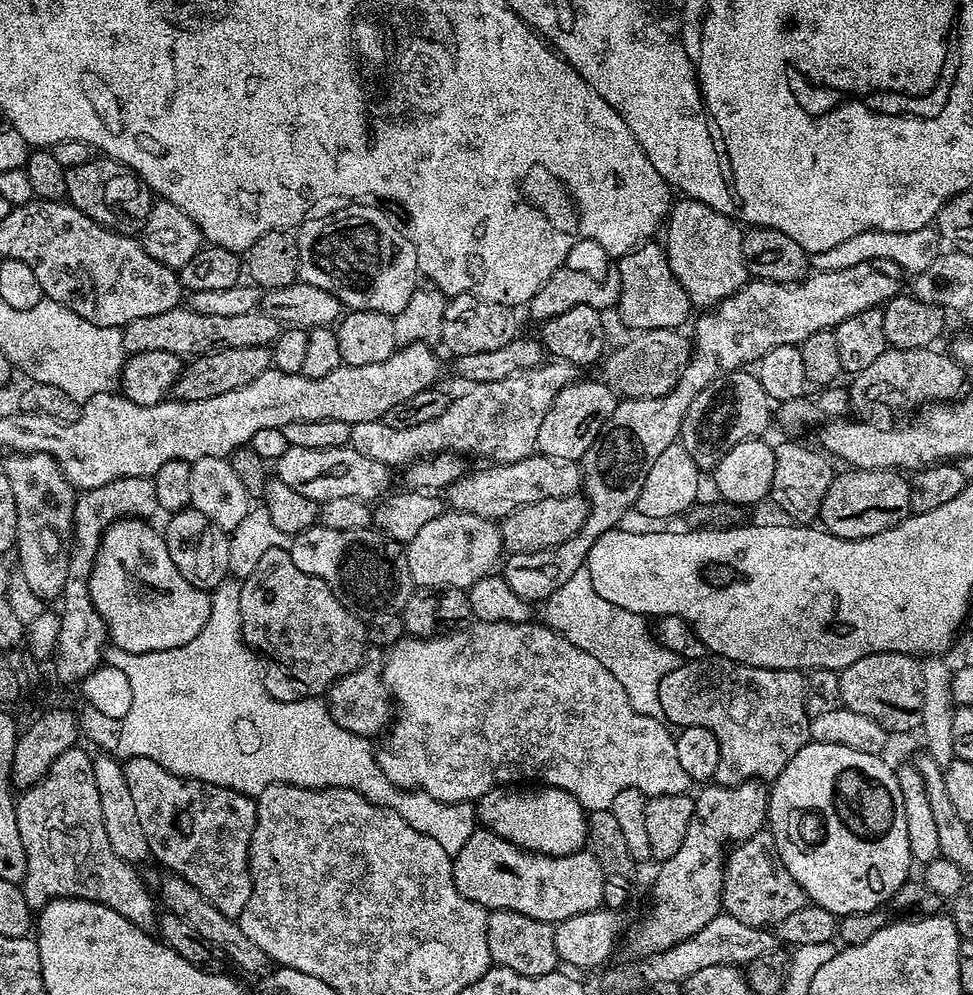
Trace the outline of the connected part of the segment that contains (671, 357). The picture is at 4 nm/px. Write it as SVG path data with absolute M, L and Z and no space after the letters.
M667 328L633 335L633 340L626 341L617 352L607 353L603 361L603 379L620 398L645 400L665 396L678 382L680 372L688 365L694 351L689 337L687 340L684 334L683 331Z

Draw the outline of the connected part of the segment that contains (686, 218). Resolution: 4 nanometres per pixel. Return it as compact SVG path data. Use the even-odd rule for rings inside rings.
M677 199L668 210L663 236L662 247L668 253L670 270L686 290L693 309L711 310L748 283L750 277L742 258L744 232L726 214L718 214L718 210L697 200Z

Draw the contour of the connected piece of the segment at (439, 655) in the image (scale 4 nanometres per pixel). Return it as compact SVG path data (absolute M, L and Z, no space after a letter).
M481 620L447 634L427 638L401 638L392 645L387 656L388 661L382 664L382 675L389 697L394 701L394 723L387 733L389 736L384 749L379 749L378 759L386 778L390 778L390 782L400 788L429 792L434 798L447 804L462 804L479 800L497 786L508 786L513 782L543 782L547 787L566 790L585 810L593 812L611 808L615 796L627 788L638 790L651 798L666 794L685 794L689 791L688 787L693 787L694 782L678 763L676 737L669 725L663 719L634 710L626 690L622 690L622 682L618 682L618 678L614 678L614 674L606 670L606 666L602 666L598 658L586 654L581 648L574 646L574 642L543 623L511 624Z

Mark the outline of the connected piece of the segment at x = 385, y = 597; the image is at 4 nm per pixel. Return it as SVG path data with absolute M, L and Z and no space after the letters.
M319 522L311 528L302 530L293 535L290 542L290 551L294 558L294 566L298 570L306 570L314 578L322 578L326 586L350 610L361 618L371 618L378 614L401 614L406 602L410 602L414 585L410 578L410 566L406 560L406 548L399 540L390 540L376 531L375 527L363 528L362 530L330 530Z

